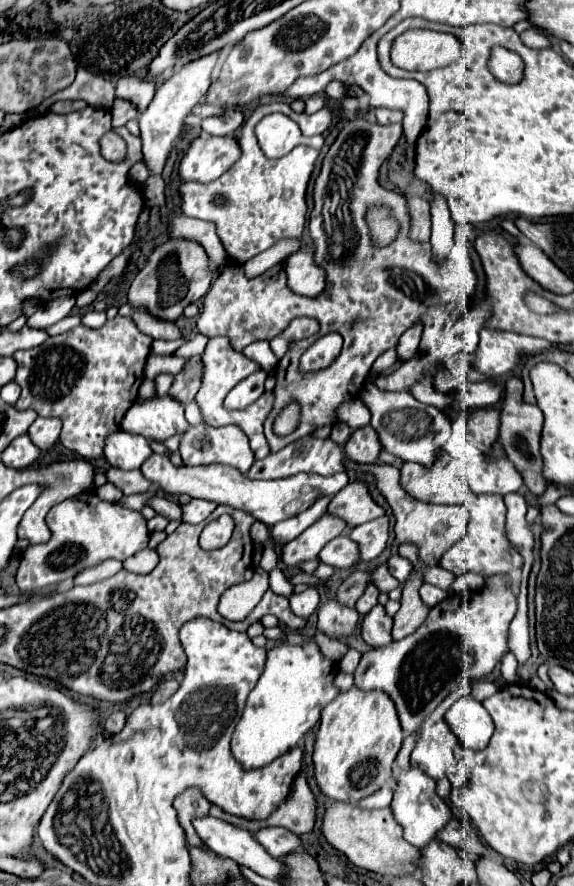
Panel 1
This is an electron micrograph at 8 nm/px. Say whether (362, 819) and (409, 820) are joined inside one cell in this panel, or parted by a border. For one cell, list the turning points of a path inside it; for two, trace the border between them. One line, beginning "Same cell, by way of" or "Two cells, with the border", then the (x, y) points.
Two cells, with the border (390, 807), (393, 817), (403, 830), (405, 841), (419, 849)

